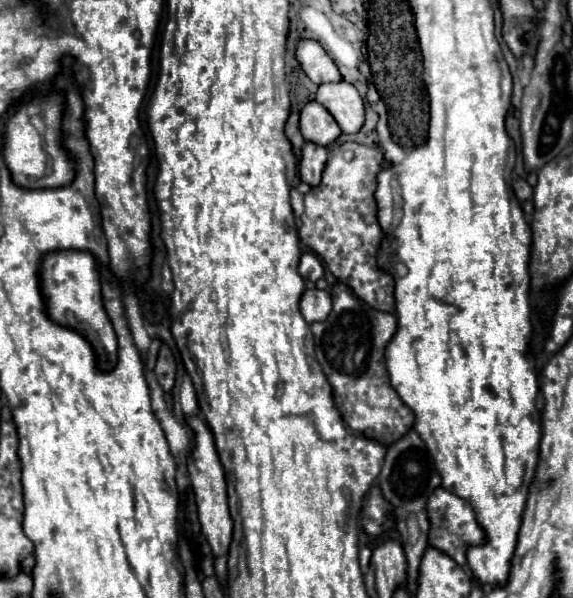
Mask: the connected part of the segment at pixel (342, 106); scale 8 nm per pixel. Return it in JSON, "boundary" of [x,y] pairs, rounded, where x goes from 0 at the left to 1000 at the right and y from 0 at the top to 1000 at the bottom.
{"boundary":[[[564,139],[553,149],[550,169],[560,172],[581,192],[599,222],[623,222],[630,216],[637,179],[630,159],[613,139]]]}

